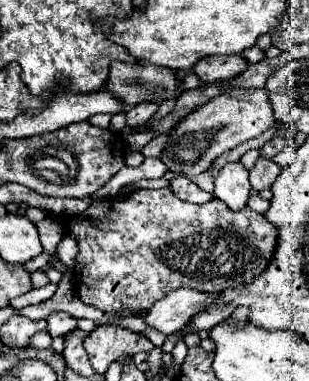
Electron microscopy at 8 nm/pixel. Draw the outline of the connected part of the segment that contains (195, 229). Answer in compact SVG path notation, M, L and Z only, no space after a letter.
M138 189L132 191L130 195L120 195L120 197L112 197L112 199L102 199L102 201L94 201L86 211L70 215L62 221L64 225L64 235L74 235L78 241L78 255L76 255L76 267L74 267L74 287L78 297L92 307L98 307L104 313L110 311L124 311L124 309L134 309L134 311L148 311L158 299L162 299L166 293L170 293L172 289L178 287L190 287L190 289L198 289L198 291L206 291L206 293L220 293L224 289L230 287L240 287L242 283L250 283L256 275L260 275L260 271L266 269L270 255L274 253L276 247L276 239L278 239L278 231L274 231L274 227L270 227L270 223L266 223L266 217L262 213L254 213L250 207L242 209L242 211L230 211L222 201L212 199L204 205L194 205L194 203L186 203L180 201L170 189Z

